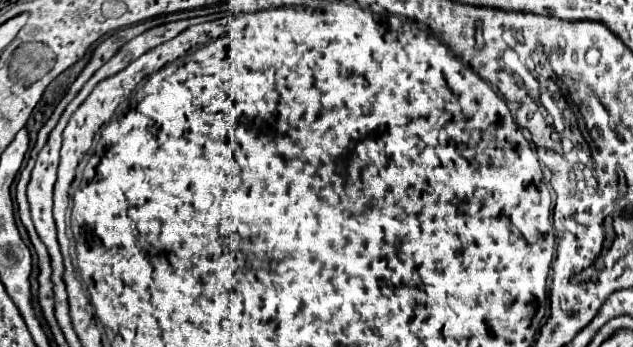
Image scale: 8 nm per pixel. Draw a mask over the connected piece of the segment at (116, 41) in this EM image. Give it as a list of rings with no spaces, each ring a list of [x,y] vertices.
[[[160,16],[160,18],[154,18],[154,20],[146,20],[146,22],[142,22],[142,24],[138,24],[138,26],[130,26],[130,28],[122,28],[122,30],[118,30],[118,32],[114,32],[112,36],[108,36],[106,40],[102,40],[96,48],[94,48],[94,52],[92,52],[92,56],[90,56],[90,60],[88,60],[88,64],[84,66],[84,70],[80,72],[80,76],[76,78],[76,82],[70,86],[70,90],[68,90],[68,94],[60,100],[60,104],[58,104],[58,110],[62,110],[78,92],[80,92],[80,88],[88,82],[88,78],[104,64],[104,62],[108,62],[116,52],[118,52],[118,48],[122,46],[122,44],[126,44],[128,40],[132,40],[134,36],[138,36],[138,34],[142,34],[144,30],[148,30],[148,28],[154,28],[154,26],[158,26],[158,24],[164,24],[164,22],[170,22],[172,18],[170,16]]]

